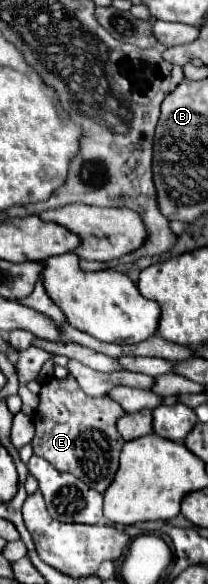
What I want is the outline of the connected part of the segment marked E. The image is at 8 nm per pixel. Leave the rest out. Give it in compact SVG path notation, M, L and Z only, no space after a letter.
M67 375L65 379L53 377L41 383L39 407L33 415L35 423L35 437L31 441L33 453L47 459L51 465L57 467L57 471L69 471L85 479L89 487L103 493L113 481L113 475L119 467L119 453L125 441L117 433L115 421L123 413L125 413L123 407L107 395L103 397L85 395L79 383L73 379L73 375Z

